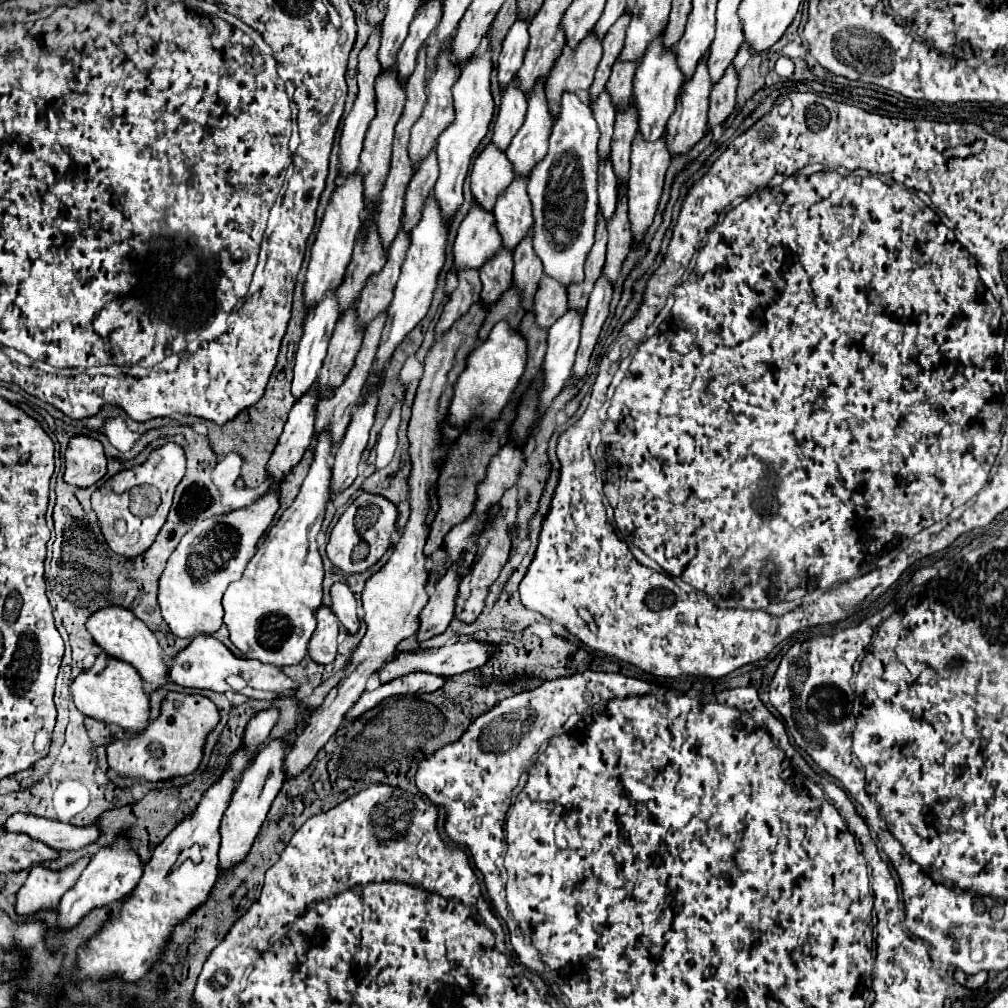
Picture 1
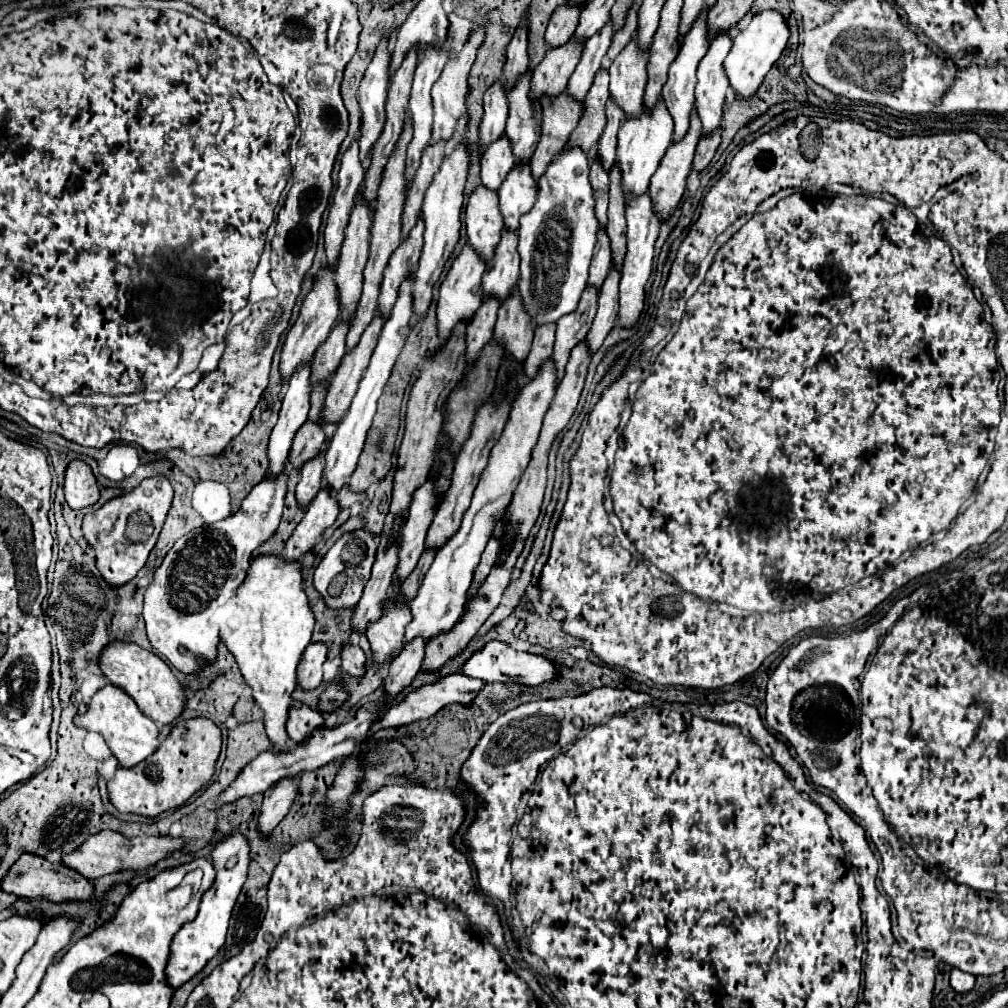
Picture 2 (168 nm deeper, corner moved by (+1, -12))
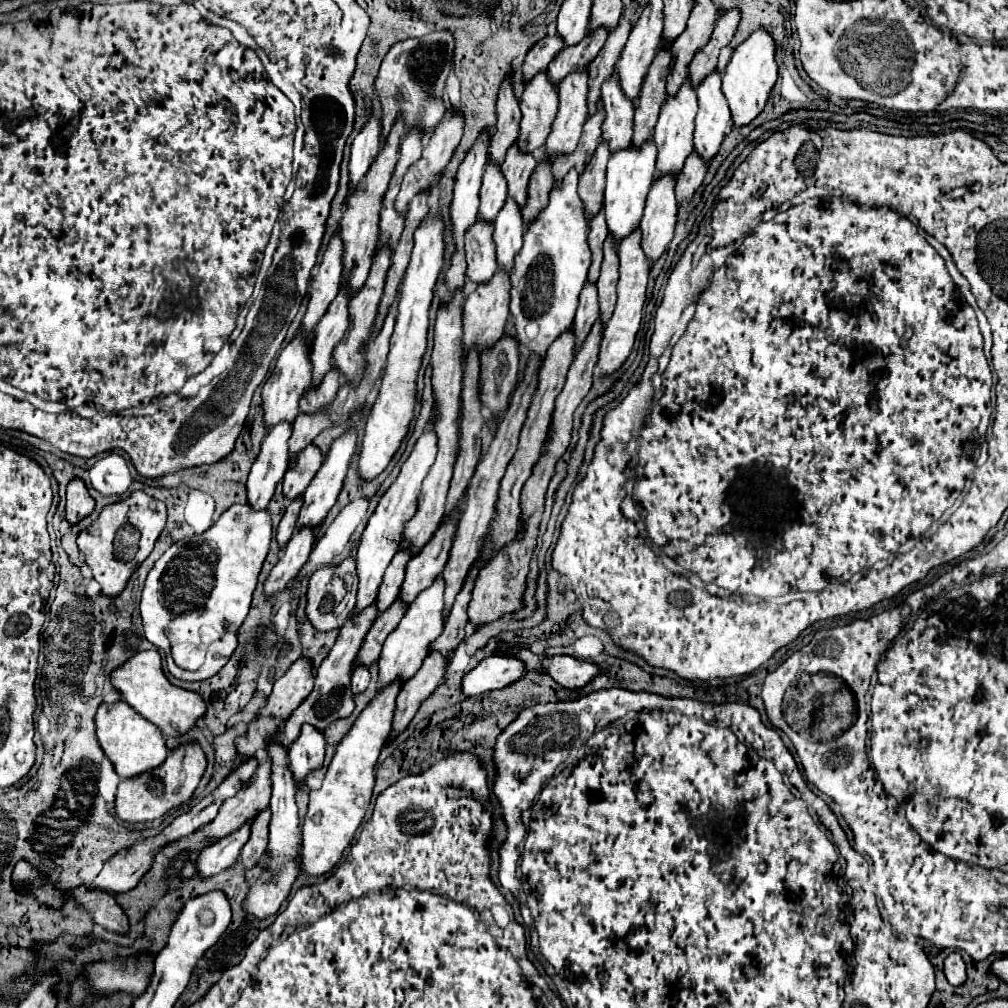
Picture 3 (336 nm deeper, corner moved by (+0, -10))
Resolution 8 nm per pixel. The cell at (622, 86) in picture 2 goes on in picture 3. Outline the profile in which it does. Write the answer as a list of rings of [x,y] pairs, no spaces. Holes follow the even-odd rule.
[[[616,72],[602,84],[602,102],[606,108],[606,120],[602,124],[602,138],[610,142],[610,150],[626,148],[632,142],[634,104],[620,92]]]

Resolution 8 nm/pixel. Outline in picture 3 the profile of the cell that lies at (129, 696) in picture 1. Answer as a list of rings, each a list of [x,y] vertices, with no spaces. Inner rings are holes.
[[[118,700],[114,704],[102,702],[96,712],[96,736],[100,740],[102,750],[110,758],[114,770],[120,774],[120,778],[132,778],[142,772],[148,772],[156,766],[160,766],[166,756],[168,748],[164,744],[164,736],[158,726],[142,718],[132,706],[128,706],[124,700]]]

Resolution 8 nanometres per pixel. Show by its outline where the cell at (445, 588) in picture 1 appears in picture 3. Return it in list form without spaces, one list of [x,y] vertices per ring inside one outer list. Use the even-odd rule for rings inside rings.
[[[396,678],[392,684],[386,684],[376,692],[376,696],[352,724],[350,732],[338,744],[322,788],[310,792],[308,814],[302,826],[302,866],[308,874],[318,876],[334,868],[334,864],[342,858],[344,850],[352,844],[356,830],[362,824],[362,818],[366,816],[372,800],[372,788],[376,782],[376,762],[392,730],[392,716],[400,688],[402,680]]]

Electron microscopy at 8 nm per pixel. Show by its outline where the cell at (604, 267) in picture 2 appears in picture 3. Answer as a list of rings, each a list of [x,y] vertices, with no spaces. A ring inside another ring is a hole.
[[[586,282],[582,292],[580,292],[580,304],[578,312],[574,318],[574,330],[576,330],[576,348],[584,342],[588,336],[592,324],[598,320],[600,306],[598,306],[598,292],[596,292],[596,282]]]

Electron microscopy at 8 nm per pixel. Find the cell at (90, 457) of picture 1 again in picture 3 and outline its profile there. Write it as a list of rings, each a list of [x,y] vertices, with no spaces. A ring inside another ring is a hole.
[[[72,478],[68,488],[66,488],[66,520],[68,522],[80,522],[84,516],[88,516],[94,506],[96,506],[96,500],[90,496],[88,492],[88,486],[82,478]]]

